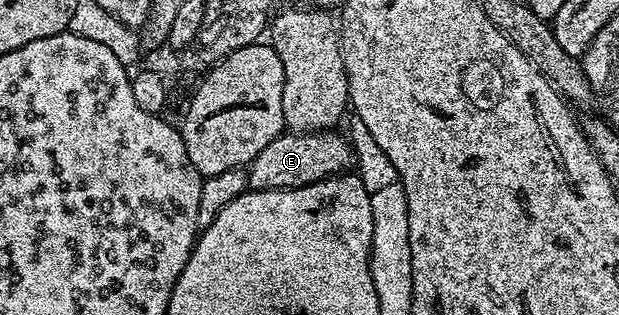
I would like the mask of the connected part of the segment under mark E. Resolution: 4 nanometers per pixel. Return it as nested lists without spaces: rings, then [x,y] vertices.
[[[335,130],[317,132],[284,131],[282,136],[273,138],[257,158],[253,158],[247,169],[247,187],[253,192],[289,190],[310,184],[321,184],[332,176],[346,173],[353,164],[353,153],[348,137],[338,136]]]

